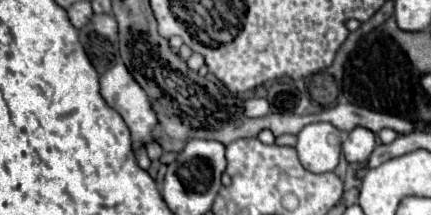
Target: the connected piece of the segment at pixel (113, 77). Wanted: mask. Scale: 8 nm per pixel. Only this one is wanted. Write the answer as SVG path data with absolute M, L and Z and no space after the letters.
M116 63L100 77L100 95L114 111L120 113L128 125L134 151L144 147L158 119L146 91L138 87L136 79L130 75L124 63Z

